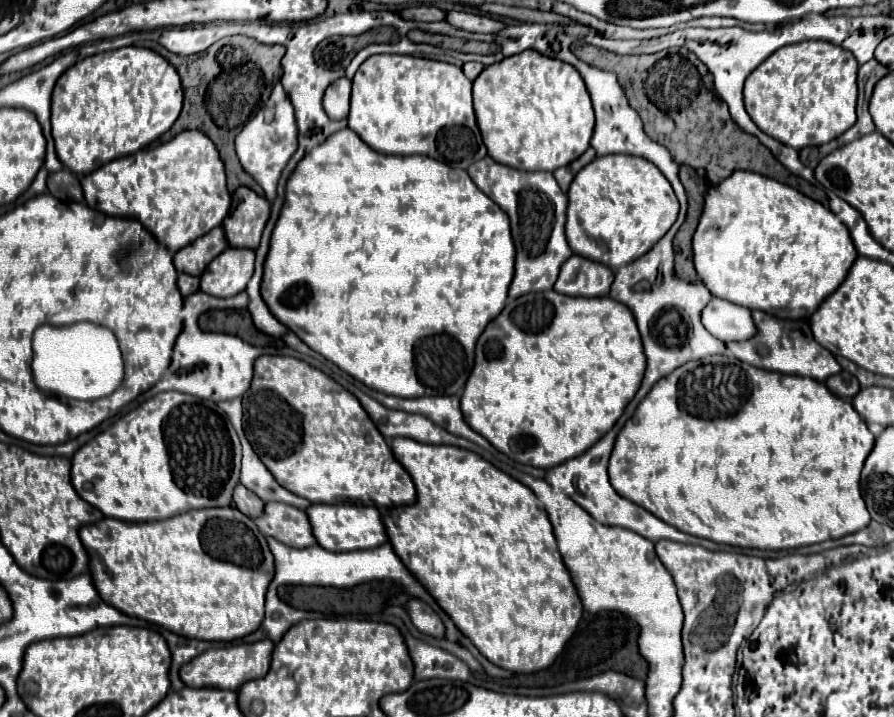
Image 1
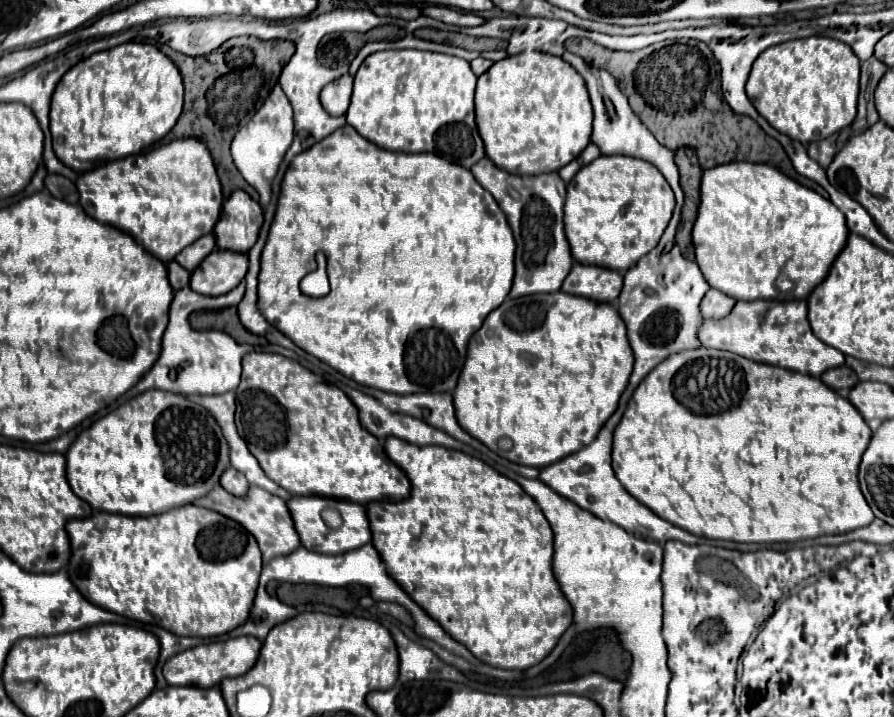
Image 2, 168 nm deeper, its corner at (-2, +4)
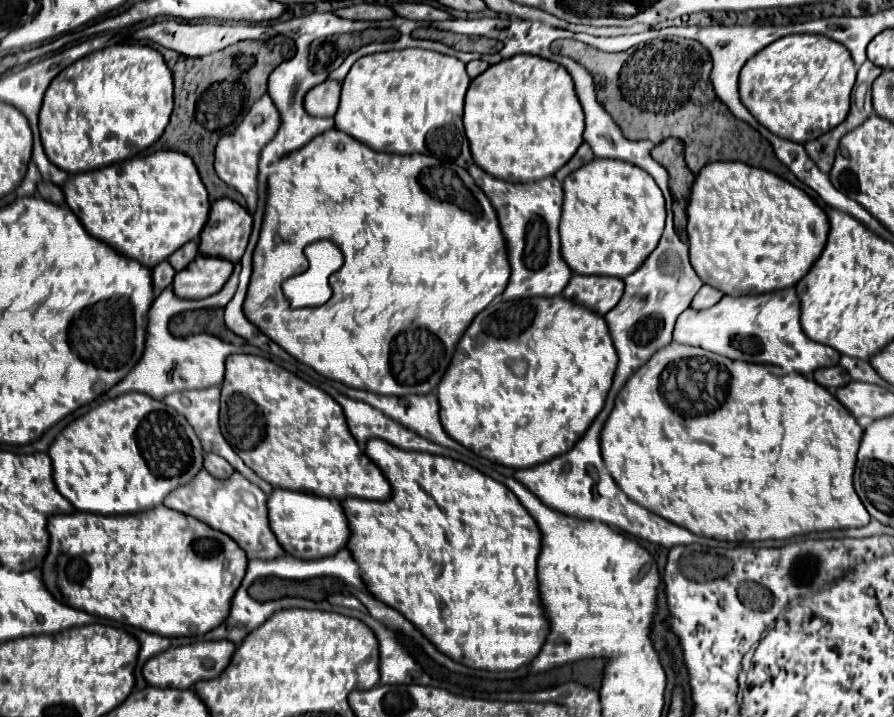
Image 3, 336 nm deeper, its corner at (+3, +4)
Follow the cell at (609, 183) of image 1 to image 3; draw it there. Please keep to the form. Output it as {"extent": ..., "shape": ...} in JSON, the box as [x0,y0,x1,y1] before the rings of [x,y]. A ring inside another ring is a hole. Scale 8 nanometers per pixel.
{"extent":[560,158,666,278],"shape":[[[596,158],[568,174],[562,188],[560,252],[572,272],[582,276],[626,278],[658,246],[666,220],[664,196],[646,170],[622,160]]]}

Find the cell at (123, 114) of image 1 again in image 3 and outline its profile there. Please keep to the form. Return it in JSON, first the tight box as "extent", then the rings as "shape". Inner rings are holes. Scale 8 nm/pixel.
{"extent":[40,44,172,174],"shape":[[[112,44],[64,68],[46,90],[40,138],[58,168],[78,174],[128,160],[152,146],[172,114],[172,72],[162,54],[140,44]]]}

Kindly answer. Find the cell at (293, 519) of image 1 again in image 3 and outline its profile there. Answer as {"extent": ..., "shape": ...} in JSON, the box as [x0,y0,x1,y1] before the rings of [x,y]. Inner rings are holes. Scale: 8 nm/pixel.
{"extent":[162,470,284,560],"shape":[[[202,470],[202,472],[198,472],[198,476],[190,484],[184,484],[182,488],[176,488],[176,492],[170,492],[170,496],[166,496],[166,500],[162,504],[168,506],[168,508],[174,508],[178,512],[190,514],[190,516],[202,520],[204,524],[208,524],[214,530],[226,532],[246,552],[248,560],[252,560],[252,558],[270,560],[270,558],[278,558],[278,556],[284,554],[284,550],[280,548],[278,540],[274,538],[274,534],[268,526],[266,494],[256,484],[246,480],[240,472],[234,472],[226,480],[218,480],[218,478],[210,476],[206,470]],[[240,490],[254,494],[252,506],[242,502]]]}

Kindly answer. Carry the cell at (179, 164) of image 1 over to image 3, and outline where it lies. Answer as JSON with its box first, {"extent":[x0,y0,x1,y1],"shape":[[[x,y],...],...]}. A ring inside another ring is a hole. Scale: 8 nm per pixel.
{"extent":[62,150,210,268],"shape":[[[172,150],[72,174],[62,192],[90,236],[148,268],[166,260],[186,242],[196,240],[210,212],[206,186],[192,158]]]}

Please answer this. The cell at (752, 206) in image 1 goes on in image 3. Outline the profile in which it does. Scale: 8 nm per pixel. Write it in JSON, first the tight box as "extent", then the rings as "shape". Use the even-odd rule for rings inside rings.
{"extent":[688,162,828,296],"shape":[[[744,162],[706,164],[688,200],[690,264],[698,278],[730,296],[794,286],[818,260],[828,238],[828,216],[800,188]]]}

